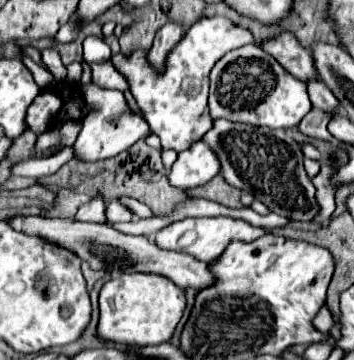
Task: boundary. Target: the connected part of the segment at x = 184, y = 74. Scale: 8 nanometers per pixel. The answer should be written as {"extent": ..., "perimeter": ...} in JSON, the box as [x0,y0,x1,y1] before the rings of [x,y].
{"extent":[112,16,254,152],"perimeter":[[[214,16],[198,20],[186,36],[174,46],[166,60],[166,72],[162,76],[154,74],[150,64],[146,64],[146,52],[136,50],[132,54],[112,56],[114,66],[128,78],[130,92],[144,114],[150,130],[160,138],[162,148],[172,148],[176,152],[190,148],[194,142],[212,128],[212,118],[208,114],[208,74],[214,64],[230,50],[250,44],[254,38],[246,28],[232,24],[228,18]]]}

